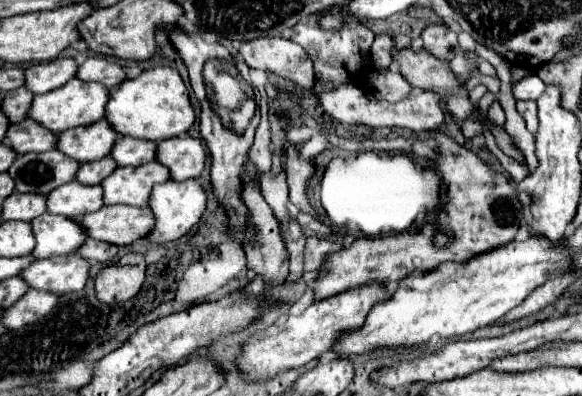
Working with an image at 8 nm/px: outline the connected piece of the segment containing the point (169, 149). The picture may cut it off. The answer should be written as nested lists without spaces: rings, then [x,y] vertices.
[[[176,136],[158,142],[156,160],[168,166],[172,180],[198,178],[206,164],[206,148],[200,138]]]

